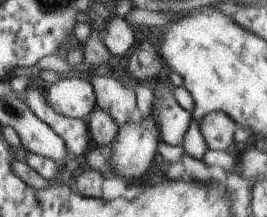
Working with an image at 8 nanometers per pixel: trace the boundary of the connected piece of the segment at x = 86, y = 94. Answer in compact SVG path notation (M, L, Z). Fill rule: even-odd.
M77 75L62 76L50 85L45 97L55 113L72 119L84 120L96 108L93 86Z

